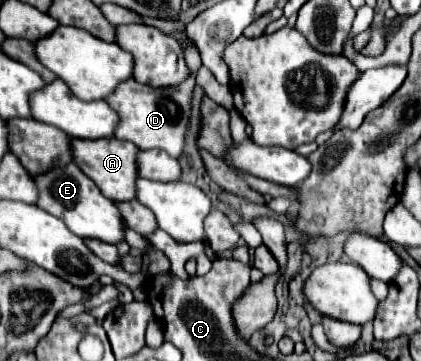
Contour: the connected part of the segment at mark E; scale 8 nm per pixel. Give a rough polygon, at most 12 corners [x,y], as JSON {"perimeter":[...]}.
{"perimeter":[[79,166],[35,176],[39,208],[81,238],[125,240],[115,202]]}

